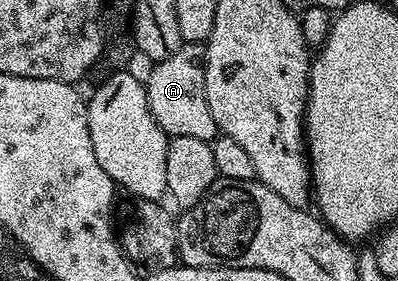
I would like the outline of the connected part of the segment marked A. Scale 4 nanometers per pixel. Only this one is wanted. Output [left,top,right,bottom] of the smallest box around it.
[146,43,218,142]

